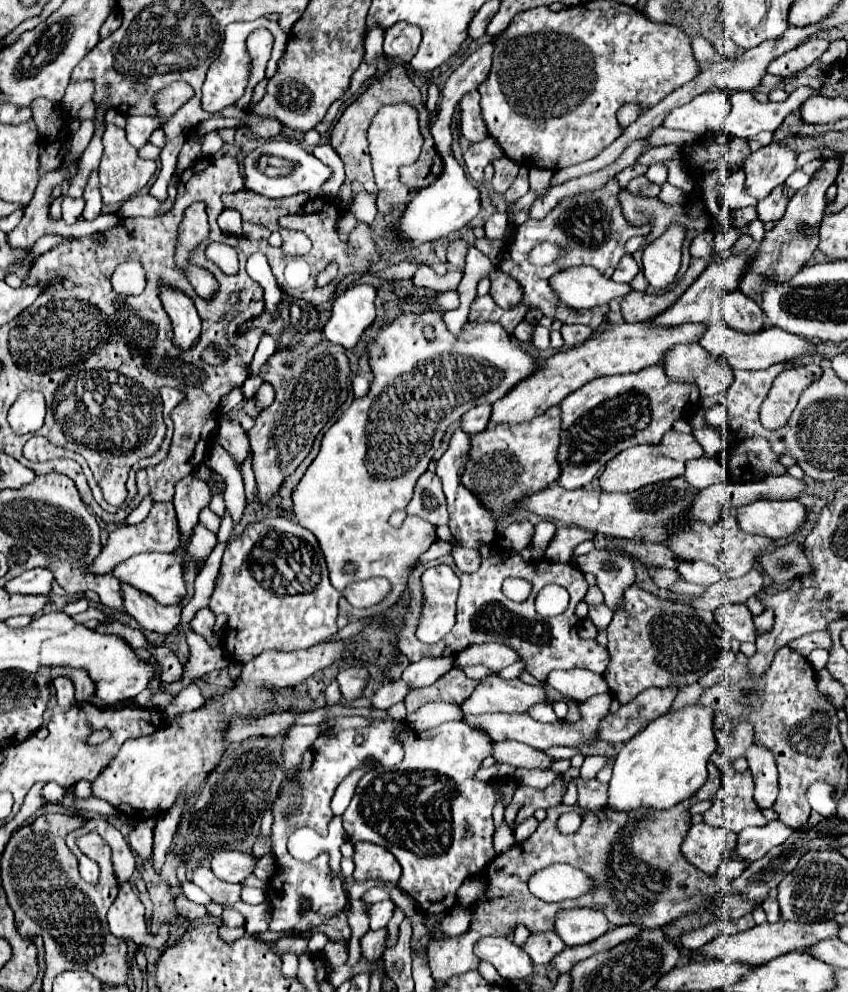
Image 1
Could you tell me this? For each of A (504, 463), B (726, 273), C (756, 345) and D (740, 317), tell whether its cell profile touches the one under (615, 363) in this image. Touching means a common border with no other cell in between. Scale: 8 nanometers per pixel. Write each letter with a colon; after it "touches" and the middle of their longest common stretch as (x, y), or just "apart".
A: touches (524, 422)
B: touches (675, 325)
C: touches (699, 333)
D: apart

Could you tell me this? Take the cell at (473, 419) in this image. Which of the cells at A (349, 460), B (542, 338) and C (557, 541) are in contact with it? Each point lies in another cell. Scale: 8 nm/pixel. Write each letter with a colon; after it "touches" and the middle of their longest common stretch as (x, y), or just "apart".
A: touches (474, 407)
B: apart
C: apart

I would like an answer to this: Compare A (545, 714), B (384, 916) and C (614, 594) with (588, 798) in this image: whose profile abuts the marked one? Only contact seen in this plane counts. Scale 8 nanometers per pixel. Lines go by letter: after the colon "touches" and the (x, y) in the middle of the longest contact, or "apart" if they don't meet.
A: apart
B: apart
C: apart

